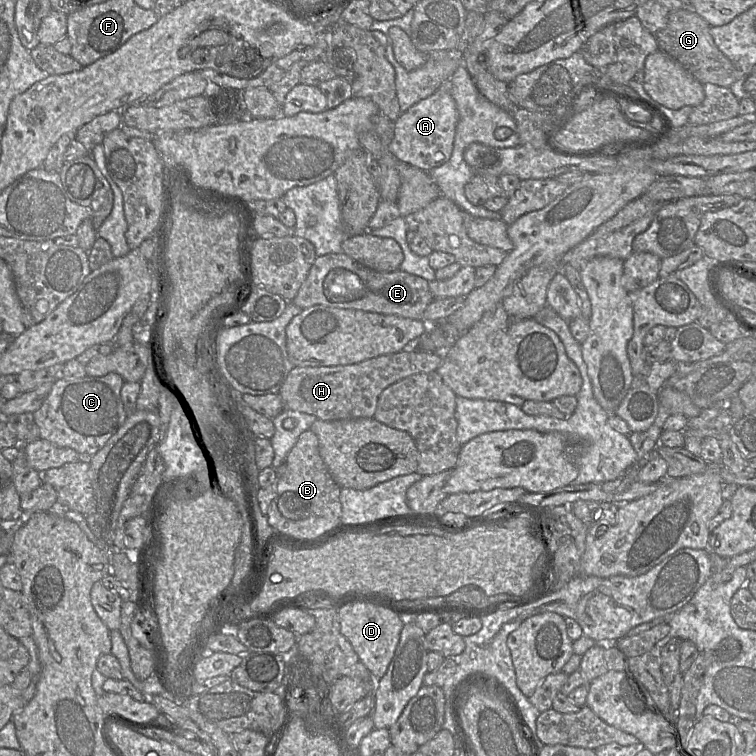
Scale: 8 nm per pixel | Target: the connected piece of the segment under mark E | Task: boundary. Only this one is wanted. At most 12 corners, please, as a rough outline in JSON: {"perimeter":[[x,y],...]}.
{"perimeter":[[317,256],[292,302],[423,320],[429,282]]}

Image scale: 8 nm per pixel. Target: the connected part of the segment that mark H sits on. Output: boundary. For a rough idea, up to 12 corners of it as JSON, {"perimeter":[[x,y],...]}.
{"perimeter":[[441,353],[294,367],[284,409],[372,418],[384,389],[436,372]]}

